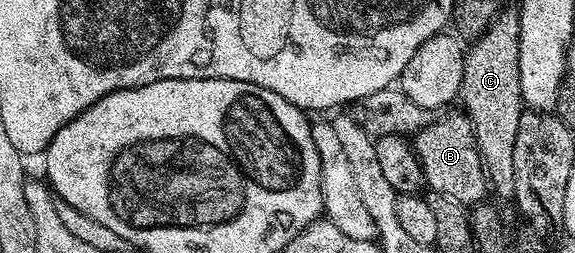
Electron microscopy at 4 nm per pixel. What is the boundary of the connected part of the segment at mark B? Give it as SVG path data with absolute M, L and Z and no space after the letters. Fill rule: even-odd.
M445 112L445 117L437 116L426 128L414 137L414 148L420 165L424 169L427 188L434 193L450 195L465 207L476 207L487 193L490 193L488 174L484 171L484 161L476 147L474 131L463 112Z

